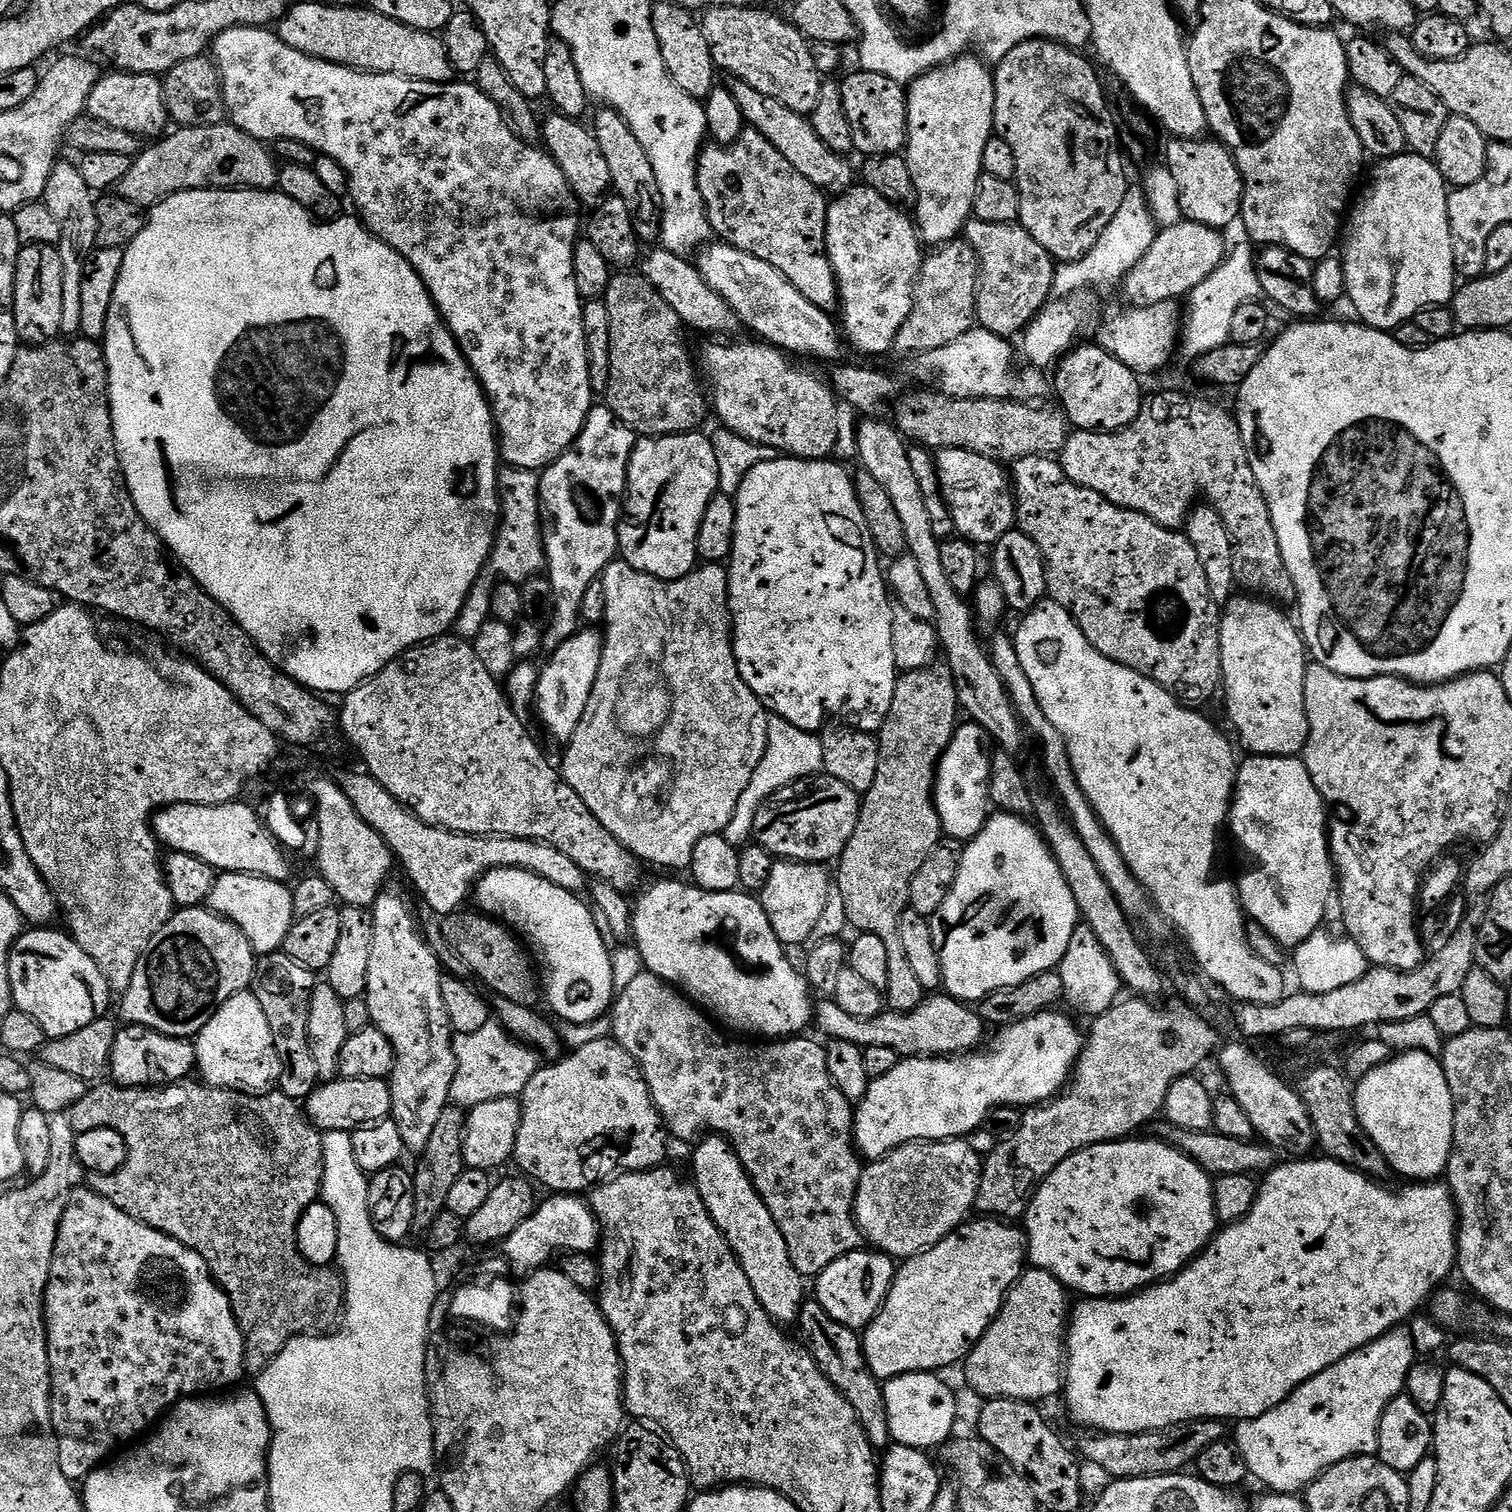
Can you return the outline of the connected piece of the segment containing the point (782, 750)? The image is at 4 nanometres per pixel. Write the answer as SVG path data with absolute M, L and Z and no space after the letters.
M779 718L769 719L768 745L762 754L762 762L758 762L758 770L754 770L754 778L750 778L750 786L738 798L738 806L734 810L734 818L724 827L722 835L730 846L737 850L745 847L752 840L752 823L754 814L764 805L775 792L799 780L806 780L824 772L822 758L822 742L819 735L802 730L790 722Z

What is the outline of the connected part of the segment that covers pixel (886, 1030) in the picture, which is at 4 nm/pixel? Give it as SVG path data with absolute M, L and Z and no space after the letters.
M947 994L931 995L911 1012L886 1010L872 1019L854 1018L828 998L815 1005L813 1023L825 1039L851 1042L863 1049L870 1046L889 1047L902 1058L958 1056L979 1049L986 1040L986 1025L979 1011Z

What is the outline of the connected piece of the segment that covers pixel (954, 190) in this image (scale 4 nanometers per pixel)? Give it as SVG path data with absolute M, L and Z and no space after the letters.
M965 54L949 64L934 68L907 85L908 94L908 143L906 159L912 188L916 192L914 201L914 223L921 241L936 240L937 245L948 244L959 237L973 215L976 183L982 175L982 149L994 135L994 72L979 55Z

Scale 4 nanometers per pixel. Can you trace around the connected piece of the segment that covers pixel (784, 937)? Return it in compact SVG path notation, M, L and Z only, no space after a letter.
M777 859L770 870L770 879L758 894L761 906L766 910L766 918L770 918L770 926L774 926L774 934L778 934L781 944L807 945L814 932L814 926L826 909L827 896L834 888L830 881L830 872L824 864L804 864L800 860Z

